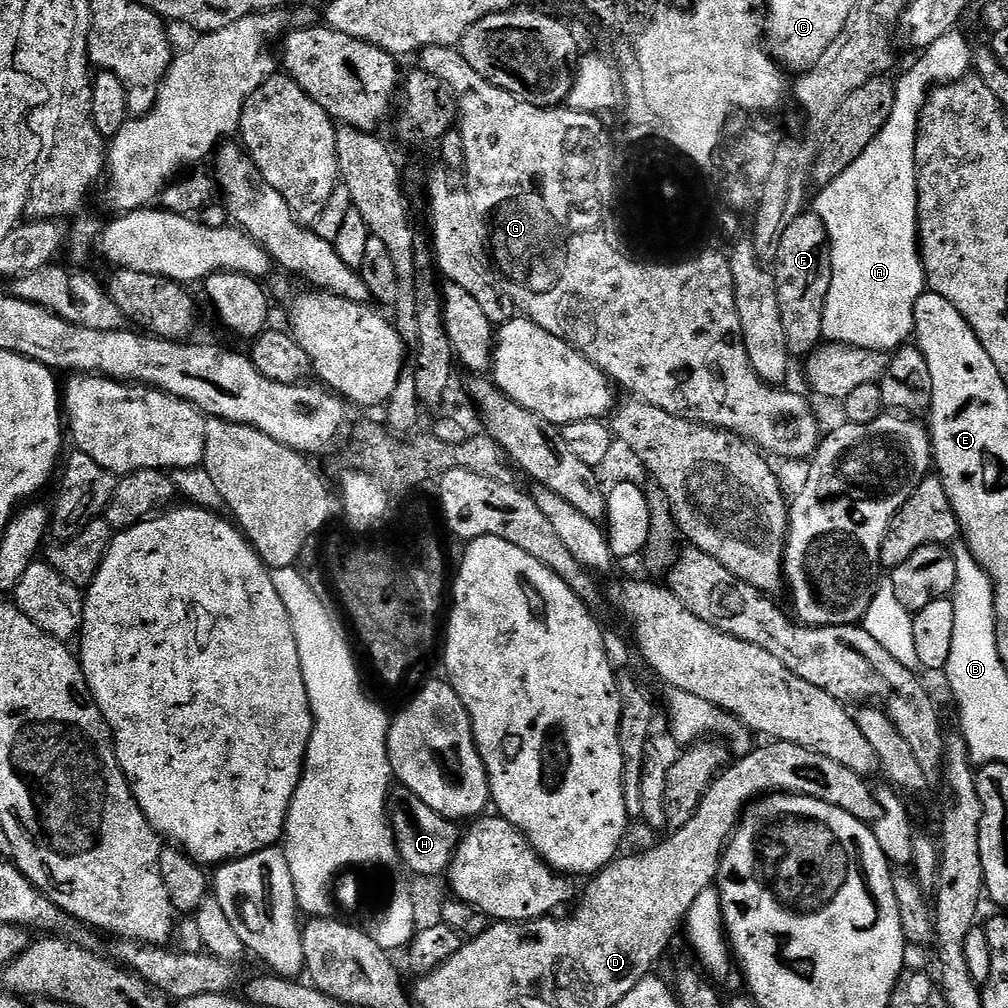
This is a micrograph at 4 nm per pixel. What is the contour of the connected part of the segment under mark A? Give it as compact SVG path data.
M953 30L942 34L942 38L930 42L930 46L923 49L917 56L920 57L901 74L900 80L895 81L894 110L890 110L890 118L886 118L886 126L882 126L882 130L878 130L874 142L870 142L870 146L866 146L866 150L862 150L862 154L858 154L858 158L854 158L854 162L850 166L846 166L846 170L842 170L842 174L838 174L838 178L834 178L829 184L823 185L819 189L820 193L817 196L815 193L814 196L814 204L816 200L814 211L817 216L822 218L822 222L828 231L828 258L832 265L832 277L830 278L830 294L826 294L826 306L822 314L822 330L824 331L824 340L833 344L849 344L866 350L882 350L891 354L907 341L904 340L907 336L909 339L914 332L914 306L926 290L924 267L920 261L920 246L916 230L916 139L918 138L918 122L924 109L924 103L928 100L928 93L933 88L942 84L949 84L955 80L961 80L962 77L973 71L974 48L973 45L968 45L967 38L960 33L960 30Z

